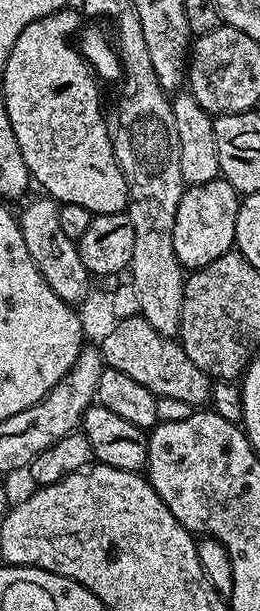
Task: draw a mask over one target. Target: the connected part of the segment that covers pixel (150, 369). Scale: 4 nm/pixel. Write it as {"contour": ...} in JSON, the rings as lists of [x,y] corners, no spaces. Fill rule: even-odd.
{"contour":[[[120,316],[113,331],[101,342],[101,352],[106,368],[129,375],[129,379],[141,383],[141,387],[149,387],[155,397],[181,399],[193,407],[206,406],[211,400],[212,378],[203,373],[189,355],[185,355],[178,340],[161,335],[161,331],[153,331],[144,317]]]}

